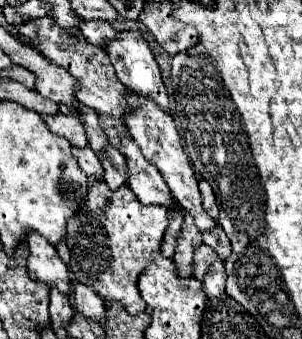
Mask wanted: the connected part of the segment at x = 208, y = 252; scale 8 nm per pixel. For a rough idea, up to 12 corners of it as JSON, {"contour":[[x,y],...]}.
{"contour":[[211,247],[195,251],[195,275],[203,281],[209,265],[217,259]]}

